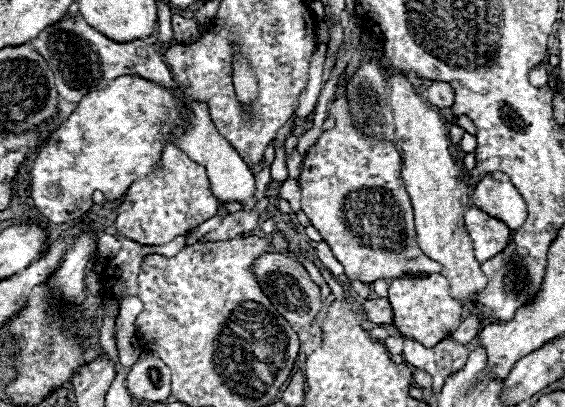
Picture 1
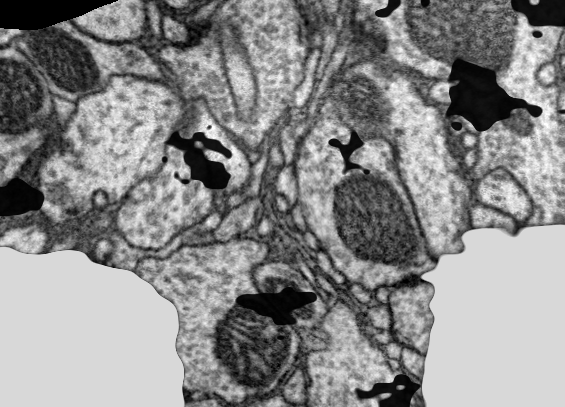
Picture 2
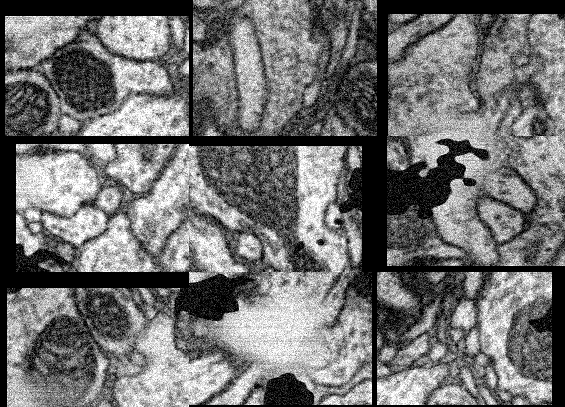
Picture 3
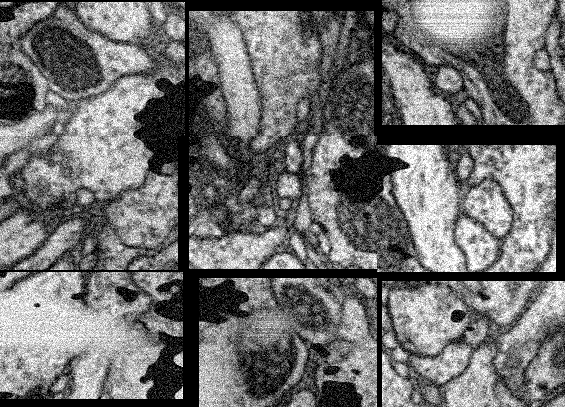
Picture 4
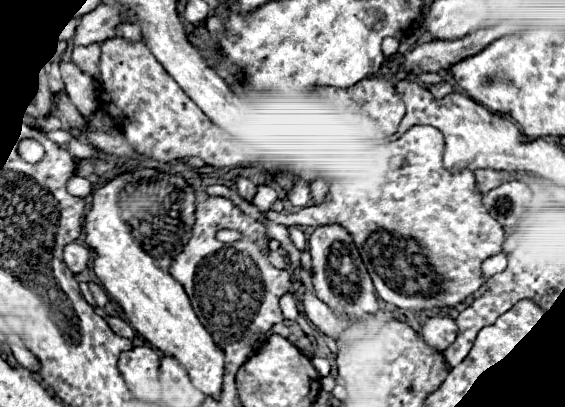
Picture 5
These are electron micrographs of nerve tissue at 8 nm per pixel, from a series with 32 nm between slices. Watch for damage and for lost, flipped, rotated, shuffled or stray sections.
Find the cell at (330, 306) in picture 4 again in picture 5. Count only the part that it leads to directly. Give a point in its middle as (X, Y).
(341, 281)

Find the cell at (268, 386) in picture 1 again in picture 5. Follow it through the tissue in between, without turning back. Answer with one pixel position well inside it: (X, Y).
(418, 223)

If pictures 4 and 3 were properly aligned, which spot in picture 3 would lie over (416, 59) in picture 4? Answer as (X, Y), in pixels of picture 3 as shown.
(216, 223)

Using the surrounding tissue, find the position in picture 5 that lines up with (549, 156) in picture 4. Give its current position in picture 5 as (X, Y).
(69, 390)

